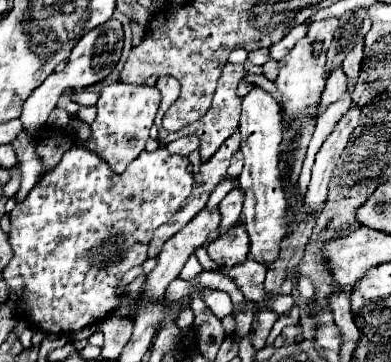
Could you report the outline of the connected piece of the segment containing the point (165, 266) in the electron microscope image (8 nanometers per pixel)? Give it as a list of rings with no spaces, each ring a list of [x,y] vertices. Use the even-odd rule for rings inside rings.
[[[203,209],[203,213],[197,213],[179,233],[175,233],[167,241],[167,245],[163,245],[163,251],[157,257],[159,263],[147,275],[147,285],[145,285],[141,299],[161,297],[167,285],[179,277],[179,271],[183,269],[193,249],[203,245],[217,227],[219,227],[219,211]]]

